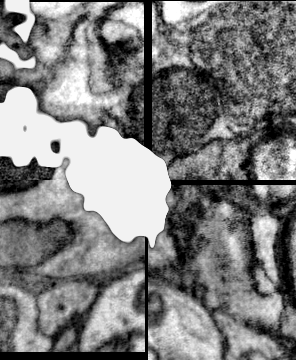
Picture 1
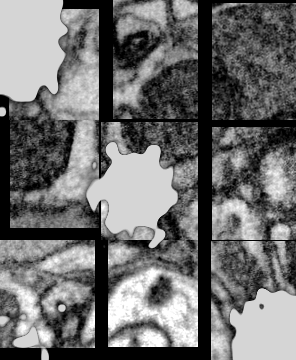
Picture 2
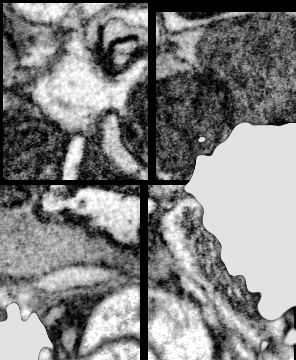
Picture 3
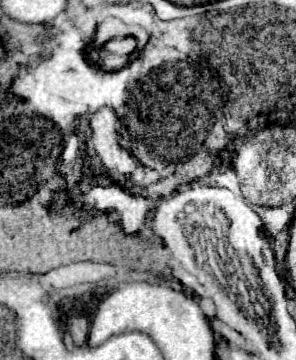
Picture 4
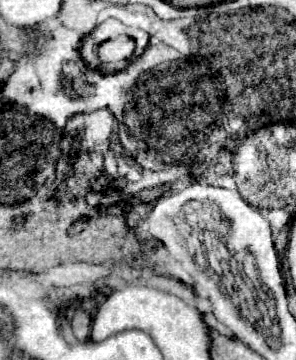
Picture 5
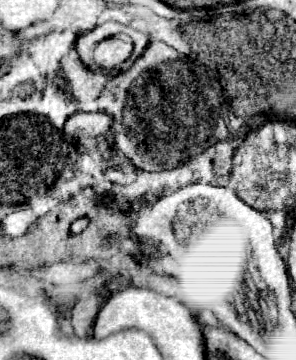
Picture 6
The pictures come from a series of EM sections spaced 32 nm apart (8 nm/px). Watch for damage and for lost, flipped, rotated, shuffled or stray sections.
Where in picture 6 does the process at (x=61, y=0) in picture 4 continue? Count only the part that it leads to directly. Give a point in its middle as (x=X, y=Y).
(x=18, y=3)

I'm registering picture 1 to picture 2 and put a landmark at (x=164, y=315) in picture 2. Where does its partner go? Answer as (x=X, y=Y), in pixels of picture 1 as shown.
(x=155, y=332)

